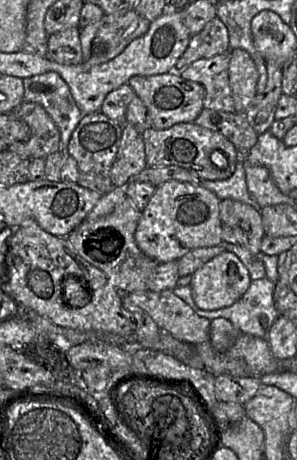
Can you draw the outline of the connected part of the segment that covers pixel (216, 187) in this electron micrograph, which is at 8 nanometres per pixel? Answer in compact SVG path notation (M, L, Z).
M245 161L236 164L236 168L229 178L225 180L203 181L201 185L215 193L220 200L232 199L249 204L258 211L261 209L248 192Z

